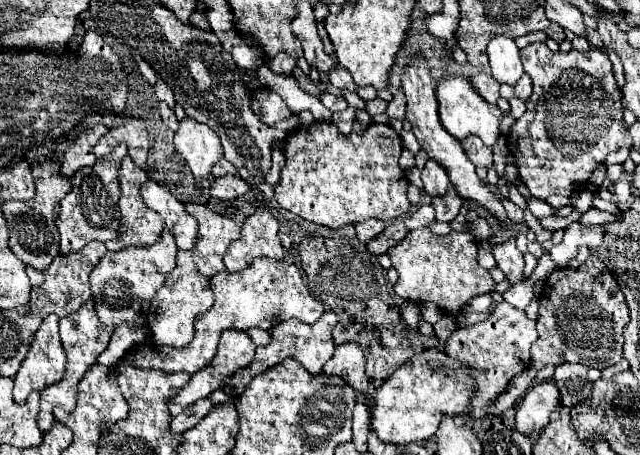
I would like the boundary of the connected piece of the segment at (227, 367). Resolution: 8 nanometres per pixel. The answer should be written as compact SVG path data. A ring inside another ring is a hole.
M223 331L219 340L219 351L213 363L197 373L197 385L187 385L179 395L169 403L171 415L179 415L183 409L193 405L199 399L209 397L215 389L221 387L225 377L231 377L237 369L249 367L255 355L255 343L243 331Z

